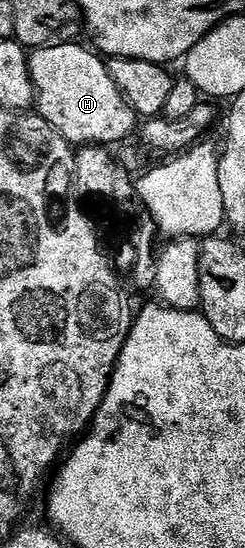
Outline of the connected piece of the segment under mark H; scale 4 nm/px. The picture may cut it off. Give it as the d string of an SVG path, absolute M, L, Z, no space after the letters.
M66 41L54 47L38 47L29 55L29 72L35 88L35 111L61 134L70 145L114 145L121 143L139 127L139 116L125 100L119 85L111 81L108 62L96 50Z

